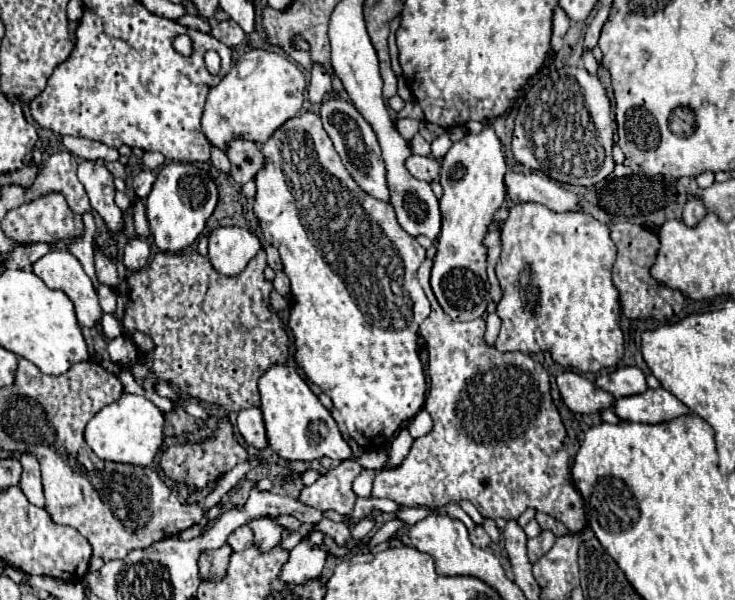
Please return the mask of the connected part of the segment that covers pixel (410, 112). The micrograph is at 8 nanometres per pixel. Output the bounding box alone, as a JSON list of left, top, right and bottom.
[397,100,423,120]

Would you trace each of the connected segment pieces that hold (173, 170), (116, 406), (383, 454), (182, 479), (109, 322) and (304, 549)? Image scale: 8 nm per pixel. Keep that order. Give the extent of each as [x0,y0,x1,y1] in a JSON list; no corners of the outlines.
[[145,162,217,252],[85,392,163,466],[357,449,388,469],[159,436,247,490],[101,314,123,338],[279,532,327,584]]

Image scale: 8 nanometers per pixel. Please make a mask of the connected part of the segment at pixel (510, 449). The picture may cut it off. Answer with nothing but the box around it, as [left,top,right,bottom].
[373,260,587,532]

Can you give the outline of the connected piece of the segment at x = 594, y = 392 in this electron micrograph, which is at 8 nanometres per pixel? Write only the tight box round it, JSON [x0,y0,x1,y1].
[557,370,615,414]

